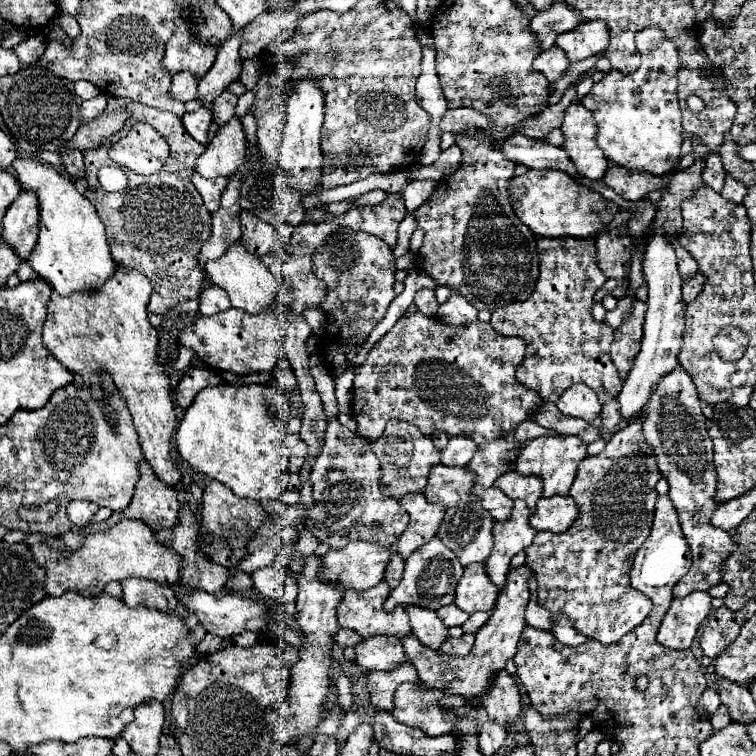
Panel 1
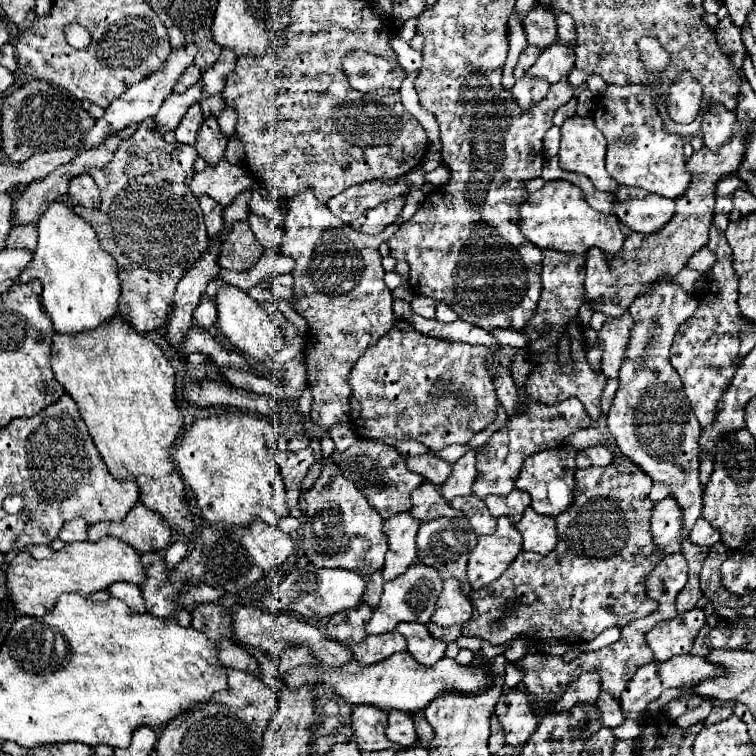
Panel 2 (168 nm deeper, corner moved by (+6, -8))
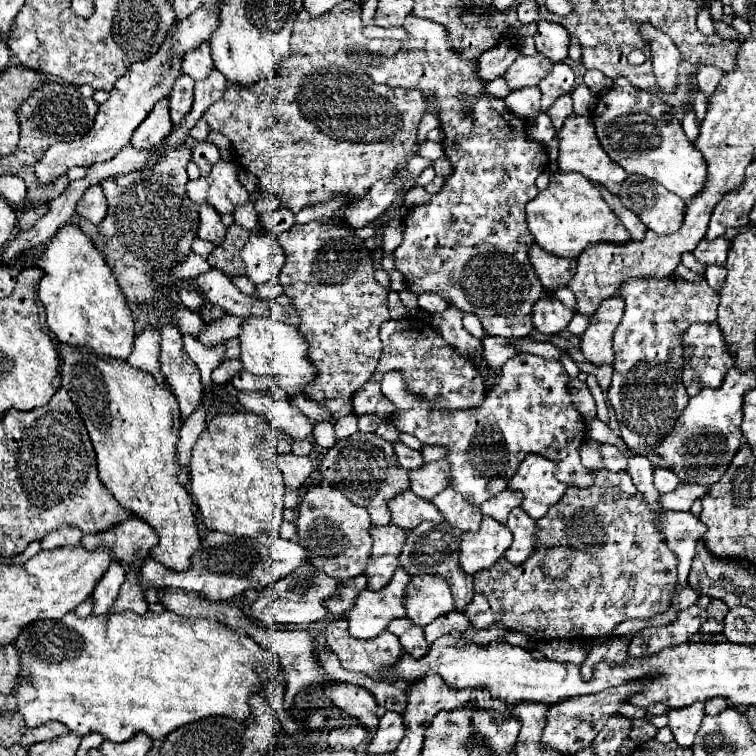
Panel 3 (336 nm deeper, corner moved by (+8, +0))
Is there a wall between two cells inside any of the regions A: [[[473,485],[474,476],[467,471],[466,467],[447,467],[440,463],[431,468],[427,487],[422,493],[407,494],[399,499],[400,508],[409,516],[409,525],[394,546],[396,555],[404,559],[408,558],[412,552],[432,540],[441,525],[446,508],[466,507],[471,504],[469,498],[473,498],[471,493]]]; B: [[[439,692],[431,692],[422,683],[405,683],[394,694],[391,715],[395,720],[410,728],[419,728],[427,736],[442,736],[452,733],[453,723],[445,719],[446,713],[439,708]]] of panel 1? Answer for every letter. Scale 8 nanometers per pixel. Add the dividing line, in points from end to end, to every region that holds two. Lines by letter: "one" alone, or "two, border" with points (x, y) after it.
A: two, border (422, 492), (429, 501), (445, 508)
B: one

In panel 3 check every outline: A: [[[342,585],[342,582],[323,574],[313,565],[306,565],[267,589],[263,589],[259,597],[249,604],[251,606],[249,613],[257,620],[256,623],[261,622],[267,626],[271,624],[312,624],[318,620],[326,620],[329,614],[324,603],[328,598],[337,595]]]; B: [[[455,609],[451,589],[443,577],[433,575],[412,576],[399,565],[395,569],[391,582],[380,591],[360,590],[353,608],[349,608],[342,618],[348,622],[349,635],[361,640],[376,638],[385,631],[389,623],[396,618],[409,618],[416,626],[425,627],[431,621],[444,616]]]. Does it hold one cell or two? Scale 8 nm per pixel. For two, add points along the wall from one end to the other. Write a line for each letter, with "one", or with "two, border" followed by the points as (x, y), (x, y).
A: one
B: two, border (410, 575), (402, 598), (402, 605), (406, 616)

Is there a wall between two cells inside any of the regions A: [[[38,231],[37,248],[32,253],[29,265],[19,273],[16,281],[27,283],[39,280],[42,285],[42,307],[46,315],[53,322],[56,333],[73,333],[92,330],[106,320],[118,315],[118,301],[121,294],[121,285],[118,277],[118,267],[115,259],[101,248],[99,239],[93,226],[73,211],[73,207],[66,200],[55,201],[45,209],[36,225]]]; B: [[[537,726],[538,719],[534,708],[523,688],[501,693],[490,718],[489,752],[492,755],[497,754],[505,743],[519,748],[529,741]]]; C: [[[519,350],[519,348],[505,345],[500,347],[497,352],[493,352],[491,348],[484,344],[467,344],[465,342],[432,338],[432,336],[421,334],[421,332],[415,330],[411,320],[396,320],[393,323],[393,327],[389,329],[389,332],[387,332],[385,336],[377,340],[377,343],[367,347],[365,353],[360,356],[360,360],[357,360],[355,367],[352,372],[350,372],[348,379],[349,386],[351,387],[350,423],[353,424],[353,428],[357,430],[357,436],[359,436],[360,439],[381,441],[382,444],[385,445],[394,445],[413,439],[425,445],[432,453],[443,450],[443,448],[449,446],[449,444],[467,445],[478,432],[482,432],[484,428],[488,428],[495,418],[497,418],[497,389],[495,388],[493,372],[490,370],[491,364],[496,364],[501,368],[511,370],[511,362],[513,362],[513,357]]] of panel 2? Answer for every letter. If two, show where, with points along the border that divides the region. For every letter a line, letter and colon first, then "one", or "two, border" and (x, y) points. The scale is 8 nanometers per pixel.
A: one
B: two, border (494, 712), (500, 727), (505, 742)
C: one

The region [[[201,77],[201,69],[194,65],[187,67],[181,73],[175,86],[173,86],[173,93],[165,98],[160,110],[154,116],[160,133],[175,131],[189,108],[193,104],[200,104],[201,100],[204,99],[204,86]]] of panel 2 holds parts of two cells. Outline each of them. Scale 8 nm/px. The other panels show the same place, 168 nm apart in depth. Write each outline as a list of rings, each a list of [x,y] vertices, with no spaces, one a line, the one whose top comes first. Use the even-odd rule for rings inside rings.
[[[191,65],[186,68],[186,70],[181,73],[179,79],[175,86],[173,86],[173,93],[183,94],[183,92],[187,91],[189,87],[193,87],[193,85],[197,85],[198,82],[201,81],[202,73],[201,69]]]
[[[200,81],[197,85],[189,87],[183,94],[172,93],[168,98],[165,98],[160,110],[154,116],[158,131],[162,134],[170,130],[175,131],[189,108],[193,104],[200,104],[201,100],[204,99],[203,93],[204,86]]]

